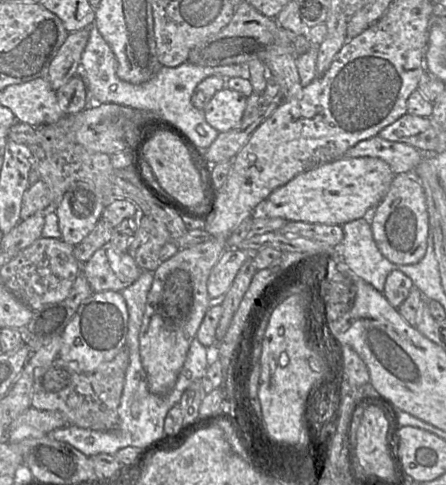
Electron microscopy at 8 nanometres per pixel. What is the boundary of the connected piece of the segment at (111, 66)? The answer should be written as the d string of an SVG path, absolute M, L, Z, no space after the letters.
M93 24L90 27L89 39L81 56L79 74L86 83L89 105L115 103L136 110L154 112L158 117L168 120L167 123L182 130L202 150L207 149L214 142L219 132L207 123L204 110L199 110L192 105L191 97L195 88L209 76L240 77L248 80L250 77L247 63L203 67L185 62L176 67L162 66L150 80L141 84L132 84L121 80L116 74L116 68L117 61L111 48Z

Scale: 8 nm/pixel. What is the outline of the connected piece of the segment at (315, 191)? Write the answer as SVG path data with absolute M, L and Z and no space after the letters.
M340 157L328 163L298 174L287 184L275 189L263 202L258 204L253 215L283 218L289 221L344 225L369 215L387 195L395 174L383 160L374 157Z

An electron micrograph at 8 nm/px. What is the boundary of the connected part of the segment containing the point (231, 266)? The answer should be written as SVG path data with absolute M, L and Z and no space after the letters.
M224 250L212 268L207 281L210 299L225 295L243 263L252 255L242 250Z

